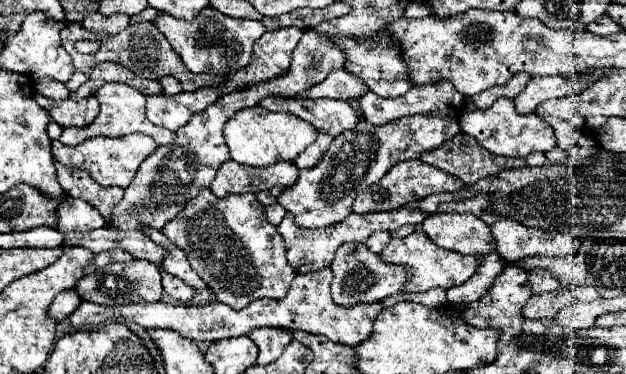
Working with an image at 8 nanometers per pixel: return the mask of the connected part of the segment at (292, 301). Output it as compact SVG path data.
M321 269L307 275L295 275L285 299L257 299L247 307L235 311L229 305L213 303L213 305L167 305L167 303L133 303L133 305L117 305L117 307L103 307L89 301L83 301L71 315L69 323L77 329L85 329L91 325L101 325L107 321L115 321L123 317L125 321L141 323L147 329L171 329L177 331L181 337L201 343L213 343L217 339L239 337L247 335L259 327L281 327L281 329L299 329L305 333L325 335L327 339L355 347L359 341L367 339L375 317L381 313L381 303L371 305L337 305L331 299L331 269Z

